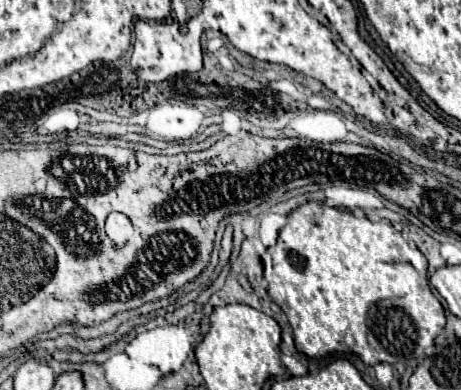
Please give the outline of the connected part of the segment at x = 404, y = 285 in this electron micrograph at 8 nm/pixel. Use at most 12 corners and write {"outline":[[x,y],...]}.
{"outline":[[307,202],[267,292],[309,358],[423,358],[445,328],[391,226]]}

